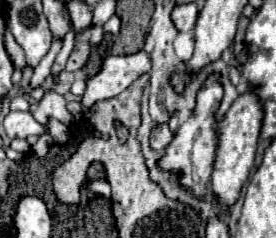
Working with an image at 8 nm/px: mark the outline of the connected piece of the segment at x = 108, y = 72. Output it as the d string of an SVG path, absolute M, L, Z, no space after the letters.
M139 50L131 56L107 56L103 66L93 80L87 80L87 90L83 94L83 104L93 106L97 100L113 98L121 94L139 76L151 70L151 56Z

